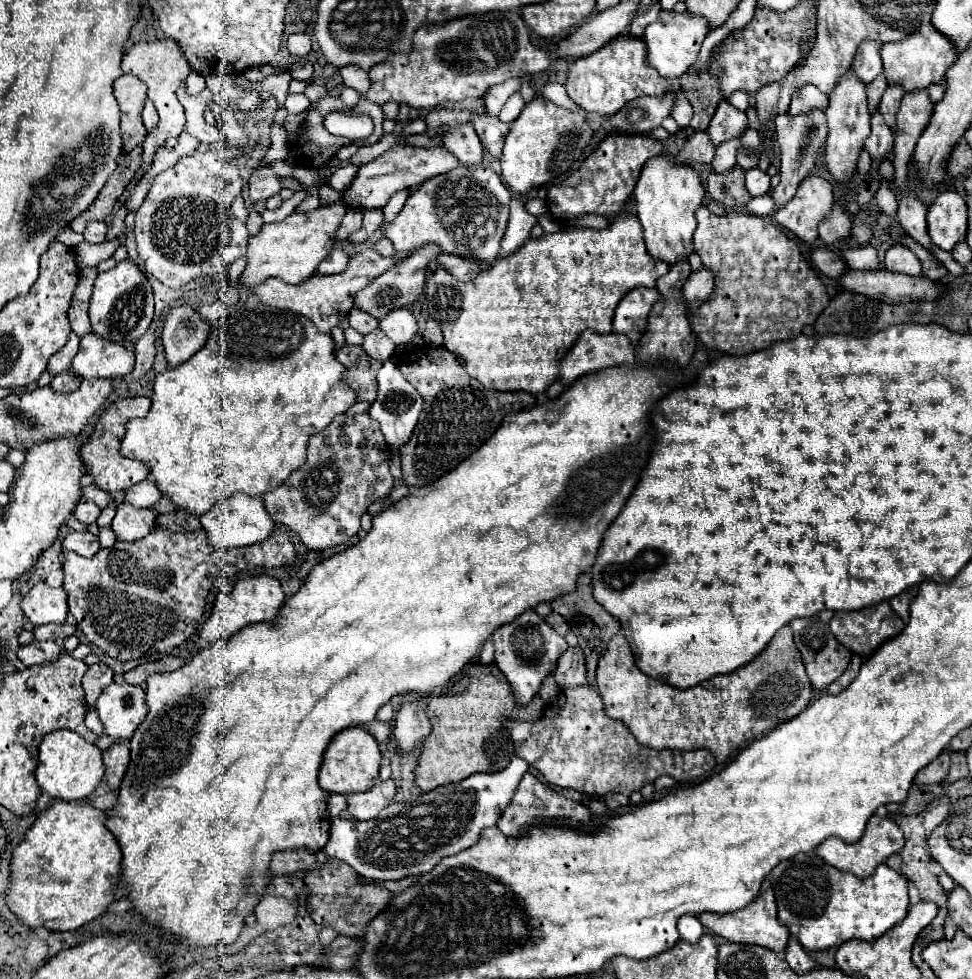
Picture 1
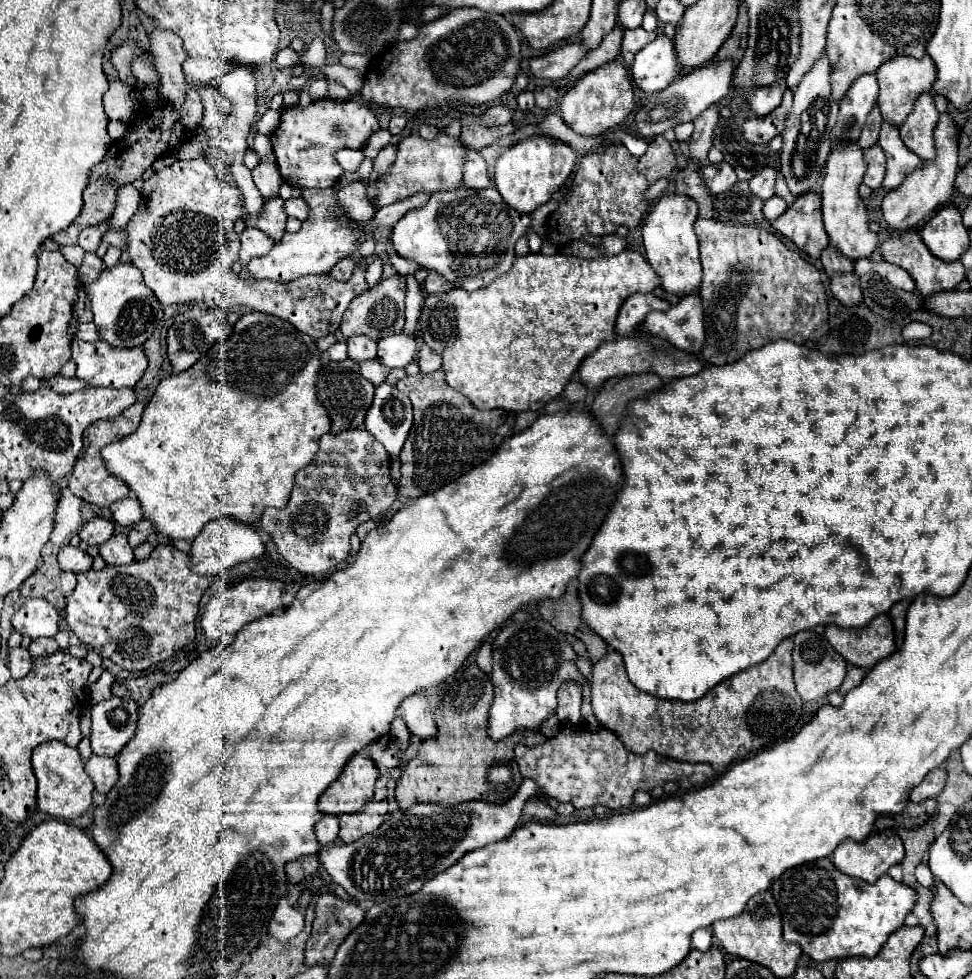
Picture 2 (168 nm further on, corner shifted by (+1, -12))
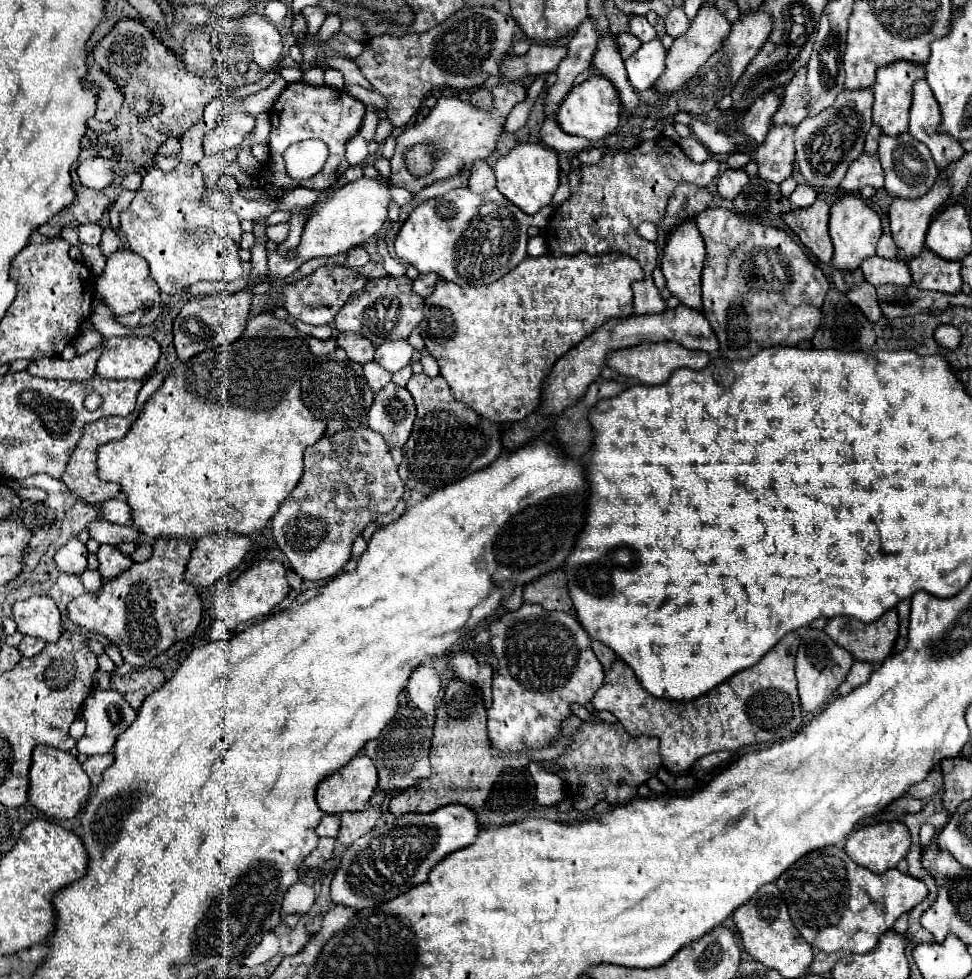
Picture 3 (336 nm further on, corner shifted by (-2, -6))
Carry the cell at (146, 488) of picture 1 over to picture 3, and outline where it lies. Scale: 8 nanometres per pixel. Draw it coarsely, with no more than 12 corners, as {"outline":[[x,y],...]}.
{"outline":[[120,497],[102,503],[102,519],[128,525],[130,507]]}

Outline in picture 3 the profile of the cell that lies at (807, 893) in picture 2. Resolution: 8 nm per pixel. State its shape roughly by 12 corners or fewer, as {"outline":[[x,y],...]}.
{"outline":[[840,845],[776,879],[798,933],[826,953],[872,951],[928,897]]}

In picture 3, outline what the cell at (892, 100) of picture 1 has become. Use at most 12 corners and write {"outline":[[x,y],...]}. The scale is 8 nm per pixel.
{"outline":[[910,133],[880,135],[892,197],[918,199],[936,183],[930,149]]}

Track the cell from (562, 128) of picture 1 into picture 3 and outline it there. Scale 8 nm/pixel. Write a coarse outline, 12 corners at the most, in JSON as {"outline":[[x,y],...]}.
{"outline":[[520,143],[494,165],[496,189],[524,213],[550,205],[556,151]]}

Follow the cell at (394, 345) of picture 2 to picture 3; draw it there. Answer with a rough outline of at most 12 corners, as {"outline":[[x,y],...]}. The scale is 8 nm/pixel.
{"outline":[[404,339],[384,341],[374,361],[396,373],[410,363],[412,347]]}

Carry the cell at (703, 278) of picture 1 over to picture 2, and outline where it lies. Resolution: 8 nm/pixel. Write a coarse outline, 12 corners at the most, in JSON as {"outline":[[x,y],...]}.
{"outline":[[691,293],[669,311],[647,315],[643,329],[677,349],[699,353],[703,301]]}

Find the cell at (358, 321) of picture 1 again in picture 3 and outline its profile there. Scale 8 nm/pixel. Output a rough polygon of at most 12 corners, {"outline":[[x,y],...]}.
{"outline":[[356,333],[336,343],[356,363],[374,359],[374,345]]}

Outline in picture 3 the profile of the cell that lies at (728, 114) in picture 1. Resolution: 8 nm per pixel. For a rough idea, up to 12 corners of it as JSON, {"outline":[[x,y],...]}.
{"outline":[[806,65],[788,83],[772,125],[798,125],[808,117]]}

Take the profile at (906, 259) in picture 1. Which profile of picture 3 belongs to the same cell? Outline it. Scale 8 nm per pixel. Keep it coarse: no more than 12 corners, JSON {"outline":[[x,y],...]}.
{"outline":[[872,255],[860,269],[874,287],[912,283],[900,259]]}

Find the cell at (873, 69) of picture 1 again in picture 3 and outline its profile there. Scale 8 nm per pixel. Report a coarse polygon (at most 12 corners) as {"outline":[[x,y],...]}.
{"outline":[[872,89],[796,127],[810,187],[836,189],[872,127]]}

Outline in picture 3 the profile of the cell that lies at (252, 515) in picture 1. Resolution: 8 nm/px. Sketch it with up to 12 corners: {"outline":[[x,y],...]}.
{"outline":[[244,535],[196,541],[184,579],[210,587],[238,567],[252,541]]}

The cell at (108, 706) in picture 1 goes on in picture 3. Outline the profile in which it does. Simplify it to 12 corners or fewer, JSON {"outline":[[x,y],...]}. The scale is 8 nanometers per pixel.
{"outline":[[114,689],[82,707],[84,755],[110,753],[136,711]]}

